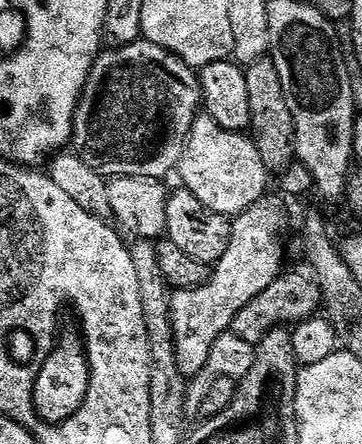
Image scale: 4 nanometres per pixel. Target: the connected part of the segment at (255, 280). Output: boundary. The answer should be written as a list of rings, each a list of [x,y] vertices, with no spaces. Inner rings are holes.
[[[280,195],[277,196],[261,196],[246,212],[235,217],[227,254],[223,254],[221,261],[212,265],[206,284],[201,284],[198,288],[181,286],[170,295],[177,361],[179,370],[185,377],[197,376],[199,370],[207,366],[207,358],[211,358],[211,346],[215,346],[215,338],[232,329],[235,314],[239,314],[239,310],[243,310],[243,306],[247,306],[251,298],[259,298],[259,294],[263,294],[263,290],[267,290],[271,282],[283,275],[286,267],[286,201]]]

